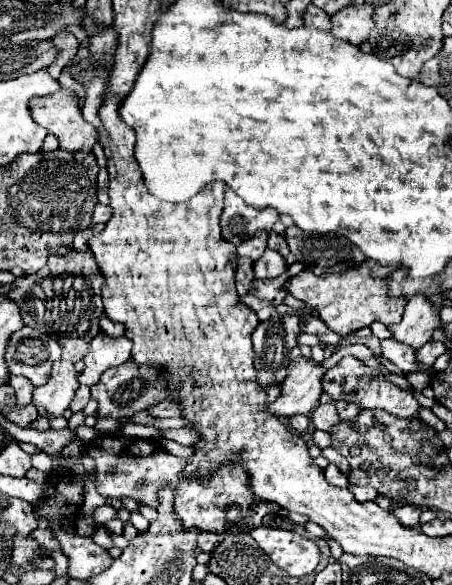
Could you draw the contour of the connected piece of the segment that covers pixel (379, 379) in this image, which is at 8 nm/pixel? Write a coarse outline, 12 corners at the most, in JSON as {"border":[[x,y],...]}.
{"border":[[344,357],[322,379],[334,401],[404,419],[420,405],[380,371]]}

